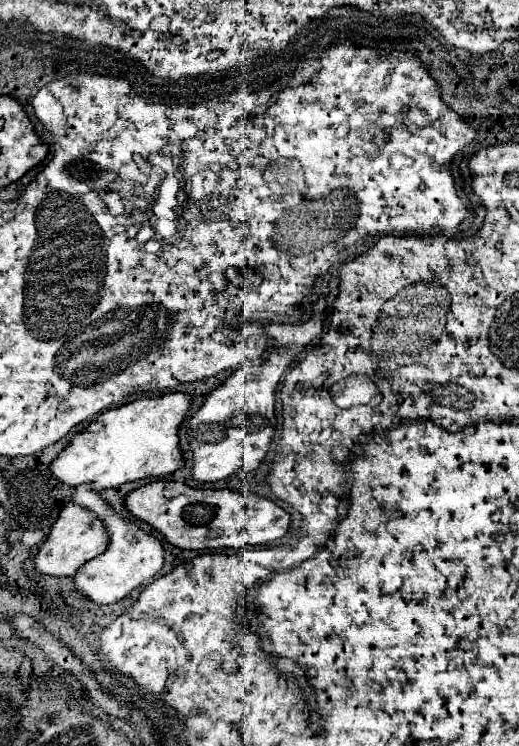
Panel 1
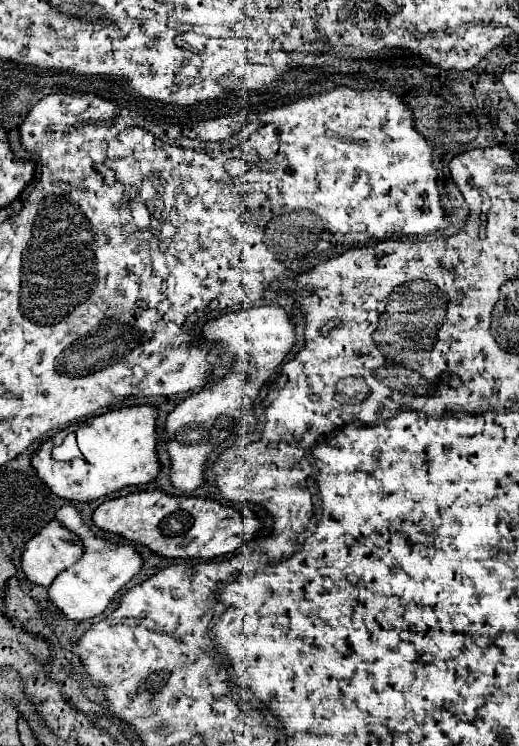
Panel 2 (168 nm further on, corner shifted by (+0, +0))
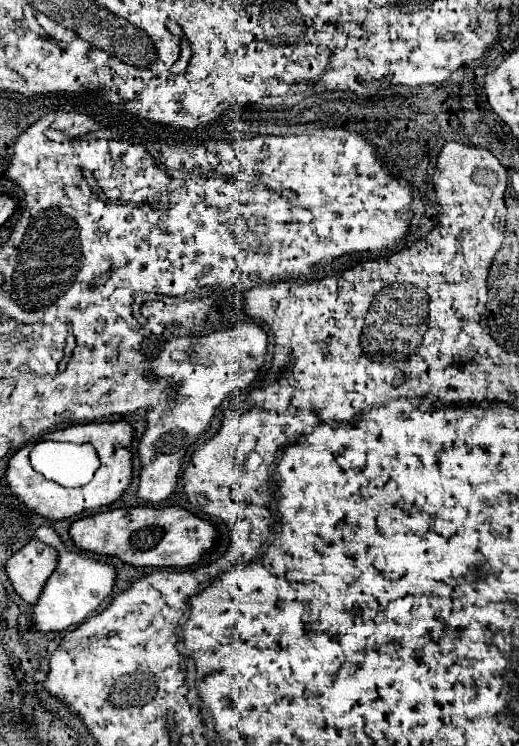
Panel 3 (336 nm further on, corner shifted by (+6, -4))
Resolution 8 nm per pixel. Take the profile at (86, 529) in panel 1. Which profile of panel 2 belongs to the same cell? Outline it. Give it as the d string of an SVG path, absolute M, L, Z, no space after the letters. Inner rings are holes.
M53 519L25 545L21 567L29 581L49 587L53 579L71 567L81 555L83 543L79 537Z

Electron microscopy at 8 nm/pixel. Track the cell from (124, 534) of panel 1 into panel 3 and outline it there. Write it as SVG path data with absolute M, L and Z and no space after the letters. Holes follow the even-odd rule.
M43 525L37 529L37 539L41 539L45 545L51 545L59 559L53 575L47 579L39 601L33 607L33 629L41 633L51 633L51 631L65 631L71 625L83 623L101 603L105 597L109 597L113 585L115 585L115 569L113 565L95 561L91 557L83 557L83 553L71 553L57 531L49 525Z

